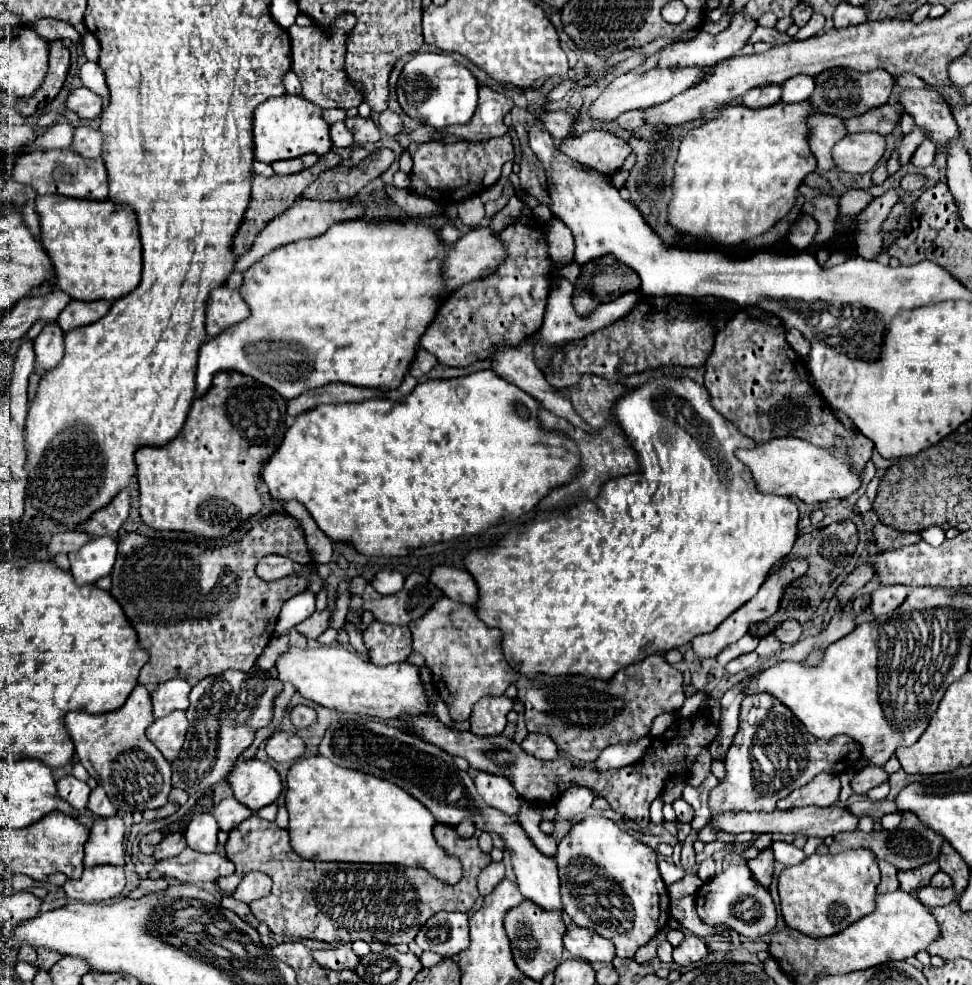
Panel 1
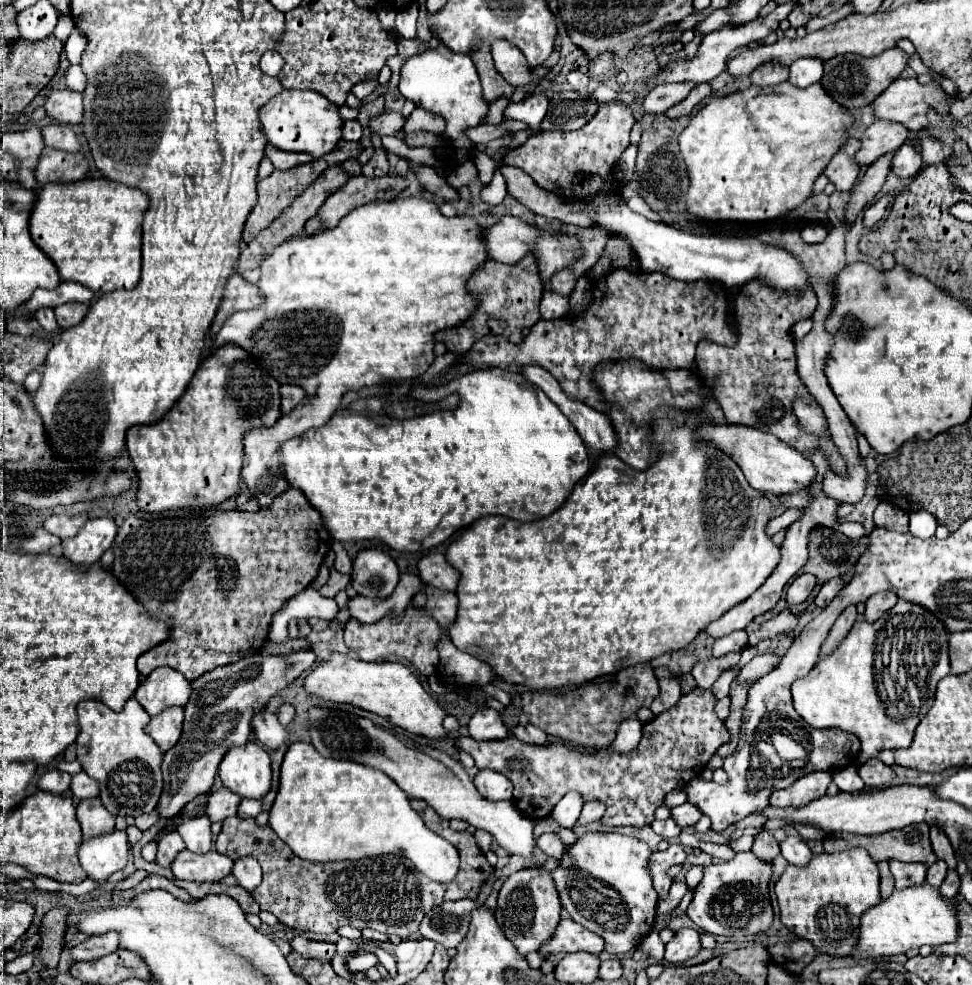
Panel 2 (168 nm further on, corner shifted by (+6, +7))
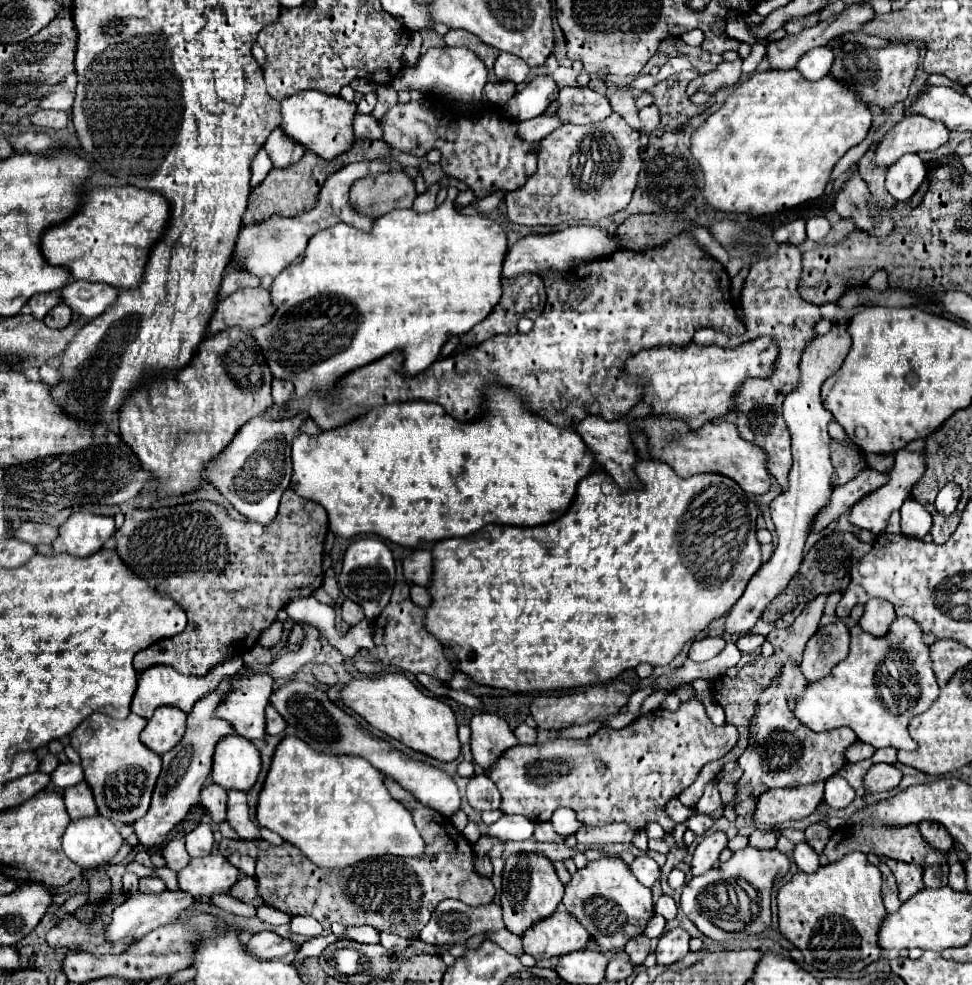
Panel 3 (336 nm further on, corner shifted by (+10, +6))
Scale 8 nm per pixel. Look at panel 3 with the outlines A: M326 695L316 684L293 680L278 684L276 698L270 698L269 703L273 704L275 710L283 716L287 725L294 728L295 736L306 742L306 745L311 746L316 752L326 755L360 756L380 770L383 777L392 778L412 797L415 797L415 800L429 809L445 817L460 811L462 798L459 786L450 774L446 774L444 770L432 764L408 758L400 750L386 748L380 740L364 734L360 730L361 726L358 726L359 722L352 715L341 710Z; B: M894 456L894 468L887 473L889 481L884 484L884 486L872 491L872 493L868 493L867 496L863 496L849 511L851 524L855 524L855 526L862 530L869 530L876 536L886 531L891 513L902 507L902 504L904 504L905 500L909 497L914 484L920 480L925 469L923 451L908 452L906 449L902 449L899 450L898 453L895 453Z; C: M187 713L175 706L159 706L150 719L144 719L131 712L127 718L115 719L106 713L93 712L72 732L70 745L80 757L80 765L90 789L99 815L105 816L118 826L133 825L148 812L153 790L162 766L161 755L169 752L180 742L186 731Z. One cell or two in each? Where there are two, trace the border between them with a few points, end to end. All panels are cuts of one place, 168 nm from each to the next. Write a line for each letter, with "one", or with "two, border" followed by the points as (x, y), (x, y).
A: one
B: one
C: two, border (147, 719), (139, 733), (139, 739), (147, 747), (160, 755)

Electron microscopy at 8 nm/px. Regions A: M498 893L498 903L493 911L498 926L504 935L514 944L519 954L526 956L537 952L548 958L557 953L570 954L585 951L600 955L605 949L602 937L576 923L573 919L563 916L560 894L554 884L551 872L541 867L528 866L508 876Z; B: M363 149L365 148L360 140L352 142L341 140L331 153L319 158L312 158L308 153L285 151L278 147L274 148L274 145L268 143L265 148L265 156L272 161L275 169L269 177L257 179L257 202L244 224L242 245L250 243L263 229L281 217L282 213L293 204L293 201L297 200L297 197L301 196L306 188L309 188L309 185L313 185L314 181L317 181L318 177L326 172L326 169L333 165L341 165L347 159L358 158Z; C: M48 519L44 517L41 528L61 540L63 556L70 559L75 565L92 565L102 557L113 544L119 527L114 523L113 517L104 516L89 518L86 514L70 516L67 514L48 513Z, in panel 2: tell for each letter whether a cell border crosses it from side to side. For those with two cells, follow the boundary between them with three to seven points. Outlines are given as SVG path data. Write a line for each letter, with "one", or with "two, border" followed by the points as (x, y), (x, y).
A: two, border (562, 915), (549, 938), (538, 950)
B: two, border (313, 159), (292, 168), (283, 170), (275, 168)
C: two, border (89, 518), (81, 525), (76, 534), (61, 540)

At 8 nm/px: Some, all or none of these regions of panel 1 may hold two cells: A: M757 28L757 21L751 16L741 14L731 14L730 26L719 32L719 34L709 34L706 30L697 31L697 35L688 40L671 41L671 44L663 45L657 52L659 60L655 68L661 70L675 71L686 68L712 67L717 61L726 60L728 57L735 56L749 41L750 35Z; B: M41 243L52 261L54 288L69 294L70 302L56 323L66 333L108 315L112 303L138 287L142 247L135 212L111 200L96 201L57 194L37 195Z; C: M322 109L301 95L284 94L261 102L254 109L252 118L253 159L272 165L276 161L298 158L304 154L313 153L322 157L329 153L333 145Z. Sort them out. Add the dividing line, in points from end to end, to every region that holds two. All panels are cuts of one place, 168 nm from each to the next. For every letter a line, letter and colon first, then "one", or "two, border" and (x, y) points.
A: one
B: two, border (71, 299), (89, 301), (102, 298), (107, 299), (111, 303)
C: one

